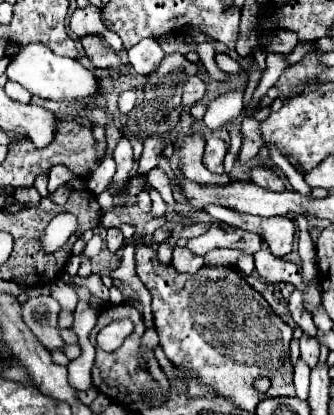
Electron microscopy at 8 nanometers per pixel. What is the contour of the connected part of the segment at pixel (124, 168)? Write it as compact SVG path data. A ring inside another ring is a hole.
M121 136L113 154L115 154L115 162L117 162L117 172L113 176L113 182L123 184L131 178L131 172L129 172L131 166L133 166L133 146L131 146L131 142L125 136Z

